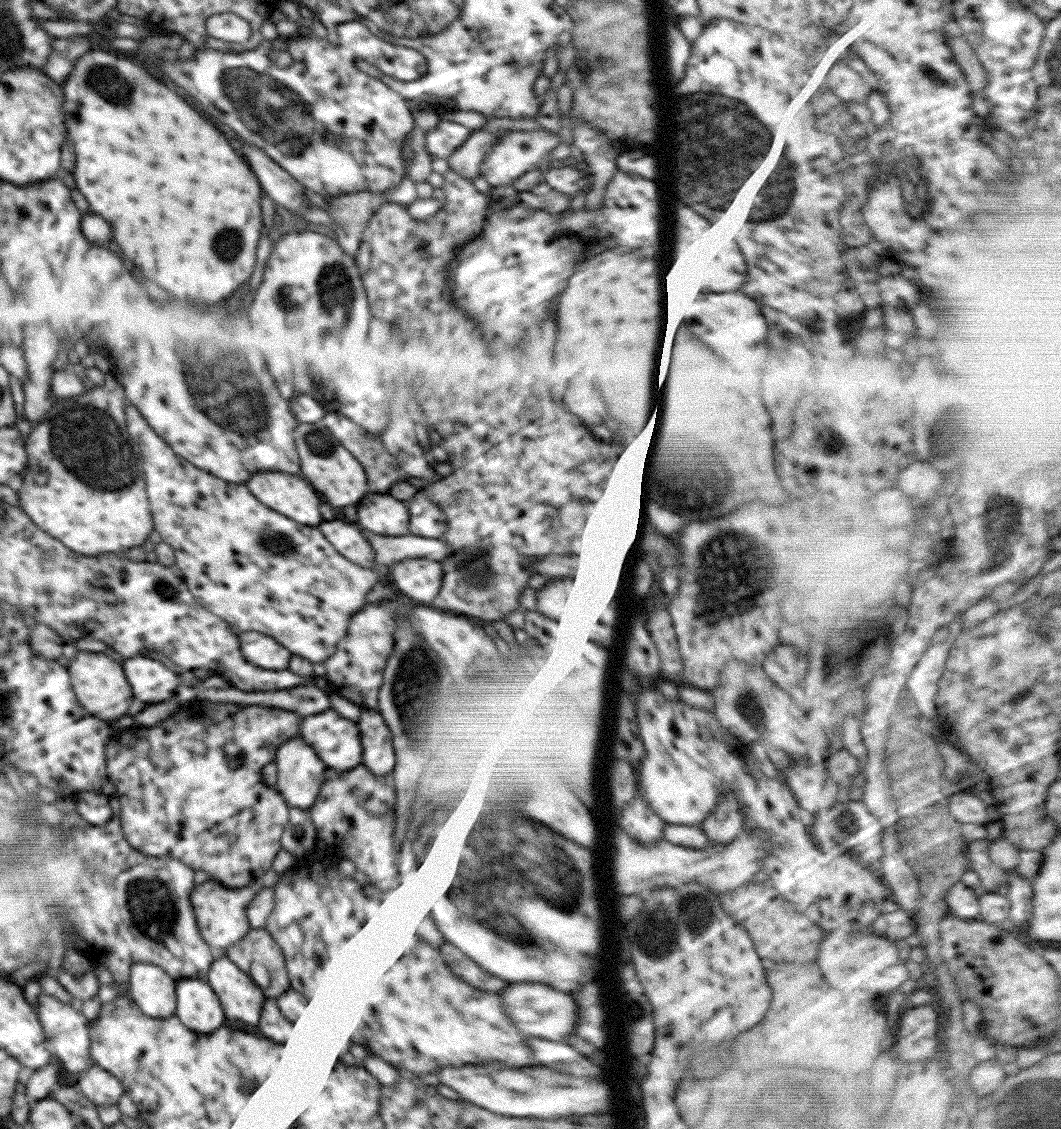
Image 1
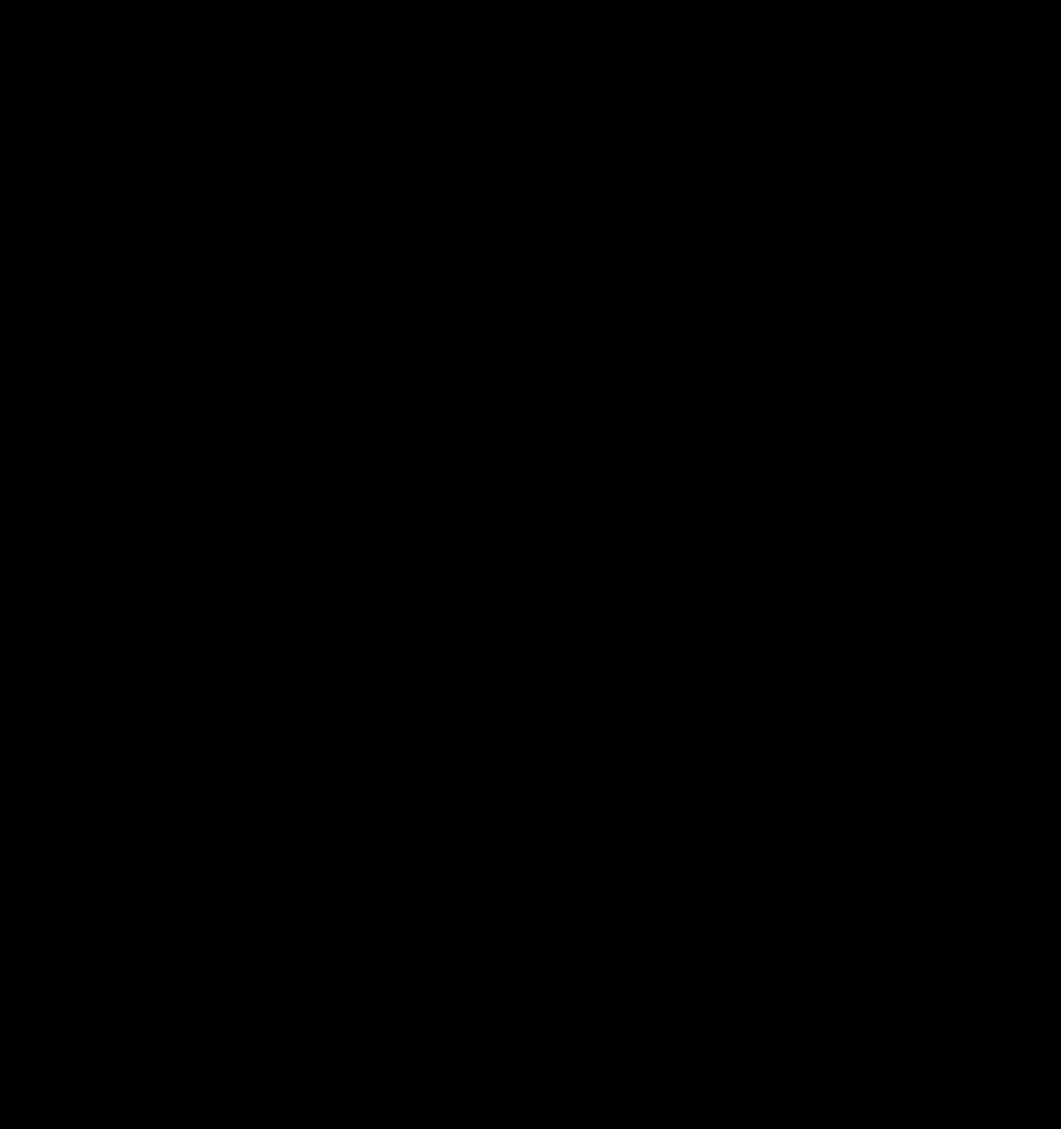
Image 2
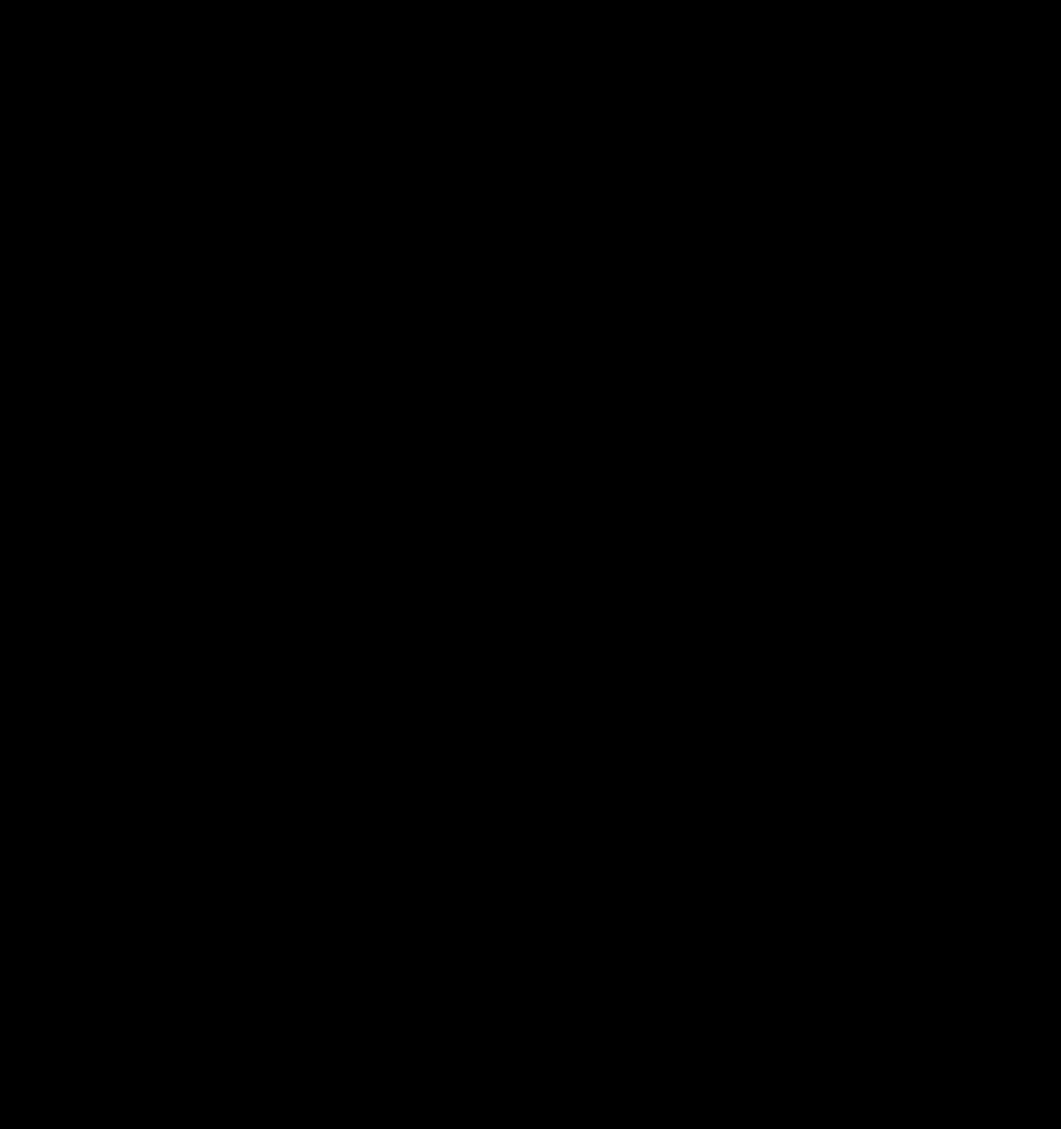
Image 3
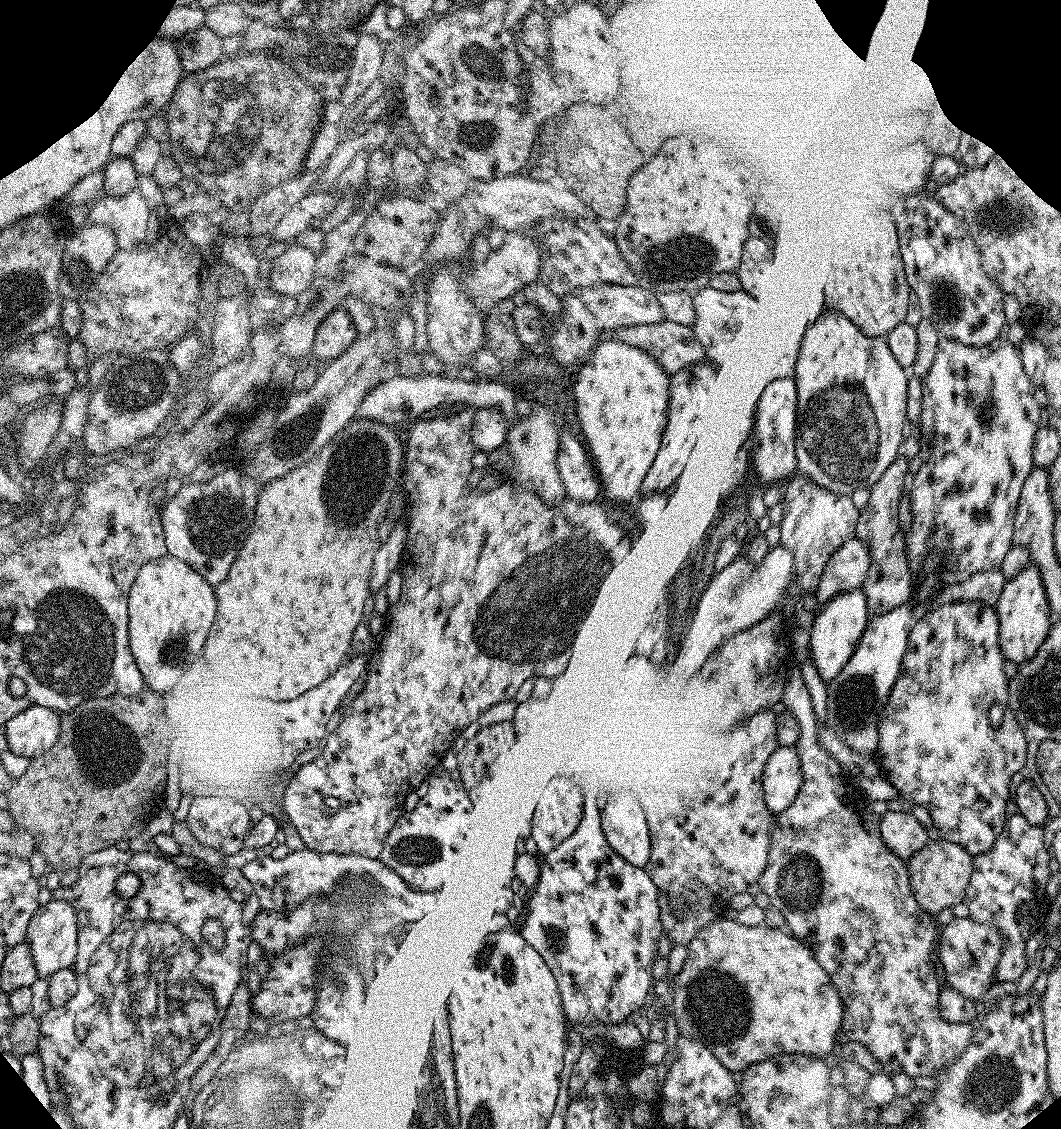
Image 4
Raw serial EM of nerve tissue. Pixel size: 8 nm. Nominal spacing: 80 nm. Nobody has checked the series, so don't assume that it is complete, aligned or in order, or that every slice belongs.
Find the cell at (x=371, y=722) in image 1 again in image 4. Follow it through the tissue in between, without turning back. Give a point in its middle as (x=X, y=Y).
(x=850, y=564)

